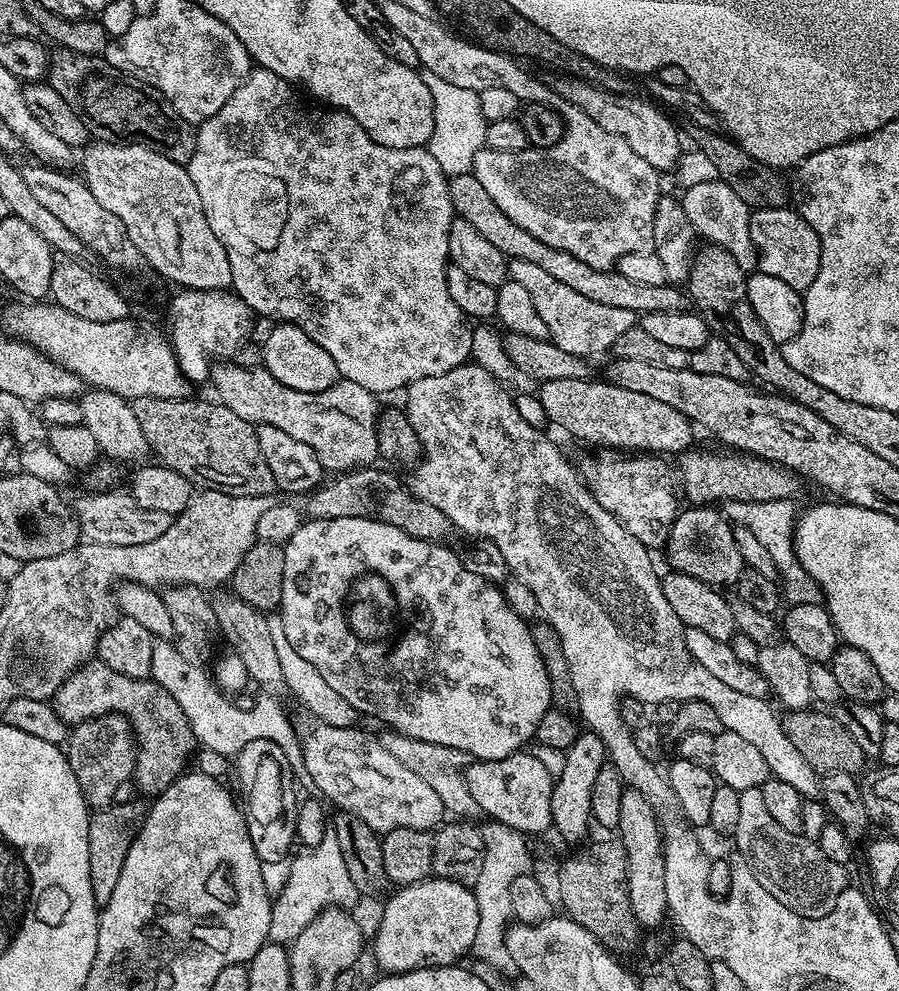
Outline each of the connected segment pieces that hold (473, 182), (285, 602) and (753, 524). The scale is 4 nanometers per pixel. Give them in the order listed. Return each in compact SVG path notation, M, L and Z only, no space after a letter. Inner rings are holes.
M471 173L451 177L448 181L448 189L453 213L459 219L470 222L470 226L474 226L478 234L482 234L494 246L498 246L498 250L502 250L502 254L509 260L525 260L534 262L534 266L542 266L546 274L554 274L554 278L558 278L558 282L566 282L570 290L578 290L578 294L586 294L590 302L602 302L602 306L614 306L637 314L654 310L689 311L690 300L683 287L670 283L660 286L642 286L638 282L627 280L619 270L603 270L586 266L586 262L574 258L572 254L566 254L564 250L558 250L554 246L546 246L546 242L538 242L534 234L529 234L514 222L510 222L510 218L506 218L506 214L498 210L498 202L494 202L494 198L486 194L482 182L478 182L478 178Z
M347 516L329 520L309 519L300 527L298 534L294 534L294 538L283 545L283 550L286 570L278 615L285 624L288 643L298 654L302 654L302 658L306 658L306 662L316 667L318 674L322 674L322 678L326 678L326 682L338 694L342 694L342 698L346 698L346 702L350 702L357 713L364 715L365 712L376 720L384 720L391 731L399 732L401 736L438 746L450 746L476 762L505 760L521 751L528 739L531 741L535 737L539 720L552 704L552 687L550 682L544 684L544 675L548 672L540 672L544 659L532 640L529 625L520 621L519 614L512 609L511 602L500 593L502 591L497 585L472 572L471 567L467 563L464 565L448 546L420 540L409 530L398 530L398 526Z
M788 498L772 501L740 501L730 500L726 504L726 516L733 525L750 531L754 537L766 546L767 552L774 558L777 574L782 581L782 596L789 605L821 603L822 593L815 580L806 574L802 562L798 562L796 553L796 522L798 508Z

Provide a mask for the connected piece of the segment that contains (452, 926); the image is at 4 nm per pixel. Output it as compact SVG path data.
M429 878L397 887L395 891L387 897L388 905L376 928L374 964L377 969L381 968L381 973L450 968L471 953L478 929L478 906L469 885L459 884L457 880Z

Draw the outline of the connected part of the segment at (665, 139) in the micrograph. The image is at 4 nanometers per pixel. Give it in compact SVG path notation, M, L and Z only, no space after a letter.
M567 74L559 77L560 81L554 84L555 92L566 102L578 106L602 130L610 130L610 134L618 134L630 145L630 150L638 154L638 158L646 158L650 166L657 170L675 169L676 161L680 158L680 147L678 146L677 125L668 121L664 112L659 112L648 100L639 100L636 96L623 96L620 92L612 92L611 87L600 88L585 80L579 80Z

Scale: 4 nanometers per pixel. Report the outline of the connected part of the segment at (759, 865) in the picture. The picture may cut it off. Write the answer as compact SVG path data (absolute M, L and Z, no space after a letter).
M748 788L740 793L738 824L734 831L739 859L762 882L765 890L770 890L782 906L802 918L822 918L834 910L834 902L849 887L850 880L844 871L845 865L830 862L822 854L819 843L808 840L799 832L782 830L762 803L759 788Z

